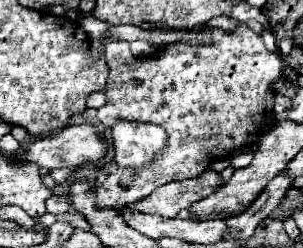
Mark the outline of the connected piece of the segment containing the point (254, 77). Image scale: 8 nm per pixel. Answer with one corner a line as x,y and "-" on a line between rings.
84,18
80,26
88,38
98,38
106,46
110,74
104,90
106,104
98,110
98,120
104,126
114,126
120,118
144,120
162,126
168,134
166,150
138,174
118,168
114,160
100,164
94,178
96,206
100,210
134,204
162,184
196,178
216,158
226,158
242,148
252,150
260,136
272,128
274,90
270,84
280,76
282,58
268,52
260,34
246,24
238,24
232,32
216,30
220,38
214,36
208,44
168,44
166,50
148,58
134,58
128,42
108,40
108,24
98,18

